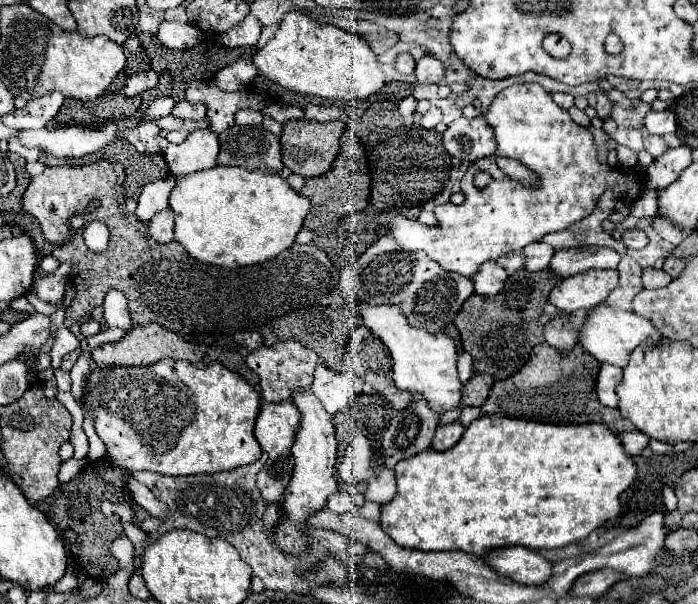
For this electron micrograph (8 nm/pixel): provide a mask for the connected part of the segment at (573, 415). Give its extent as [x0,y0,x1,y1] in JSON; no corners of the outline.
[480,344,634,432]

